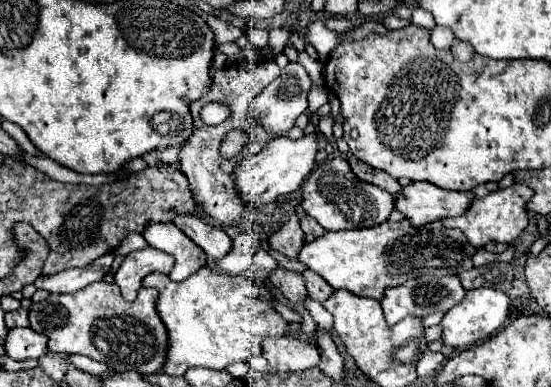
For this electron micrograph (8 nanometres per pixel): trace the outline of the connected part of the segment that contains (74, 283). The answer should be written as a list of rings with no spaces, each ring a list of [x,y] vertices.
[[[106,253],[106,257],[100,257],[98,261],[94,261],[94,265],[86,267],[86,269],[70,269],[70,271],[62,271],[56,275],[40,275],[34,285],[38,289],[44,289],[48,293],[74,293],[94,281],[100,281],[104,277],[104,273],[110,271],[110,265],[114,261],[114,253]]]

